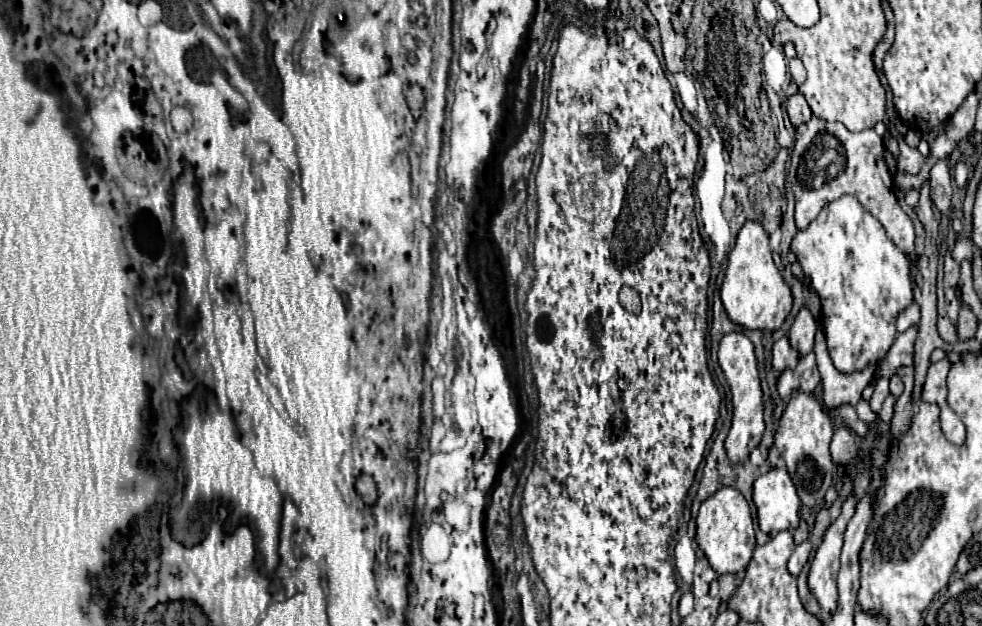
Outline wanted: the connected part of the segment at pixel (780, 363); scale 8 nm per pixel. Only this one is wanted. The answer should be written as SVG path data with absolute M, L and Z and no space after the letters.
M786 337L778 339L778 341L774 343L774 347L772 347L772 369L774 369L776 373L782 373L782 371L786 371L786 369L794 369L796 363L798 363L798 353L796 353L796 349L790 347L790 343L788 343Z

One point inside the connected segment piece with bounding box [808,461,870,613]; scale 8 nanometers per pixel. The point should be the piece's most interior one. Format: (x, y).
(822, 576)

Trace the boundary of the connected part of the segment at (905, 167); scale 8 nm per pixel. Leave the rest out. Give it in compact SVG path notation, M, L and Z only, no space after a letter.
M900 137L900 157L898 157L898 171L906 171L910 175L918 175L918 171L924 165L924 157L920 155L918 149L912 149L904 143L904 139Z

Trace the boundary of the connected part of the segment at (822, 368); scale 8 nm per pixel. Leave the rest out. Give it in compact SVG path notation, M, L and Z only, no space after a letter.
M822 327L816 329L814 355L816 355L820 379L822 379L822 403L824 403L824 407L834 409L834 407L840 407L844 403L856 405L864 387L872 381L872 375L874 375L878 365L874 363L874 365L870 365L870 369L862 369L862 371L850 373L850 375L838 373L838 369L834 369L834 363L830 361Z

